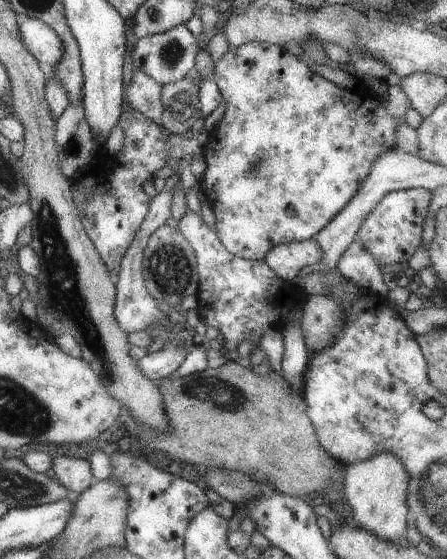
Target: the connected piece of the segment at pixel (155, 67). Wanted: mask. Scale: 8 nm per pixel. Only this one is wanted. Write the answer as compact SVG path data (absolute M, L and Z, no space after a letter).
M184 24L176 25L164 32L139 38L130 52L131 63L135 71L144 72L146 76L163 85L184 78L186 72L194 66L194 56L198 50L196 36L192 35Z

